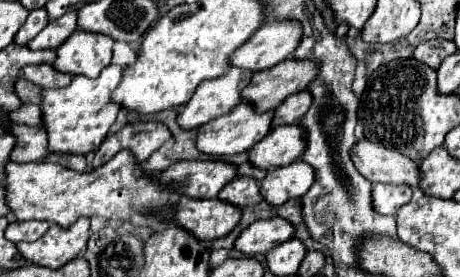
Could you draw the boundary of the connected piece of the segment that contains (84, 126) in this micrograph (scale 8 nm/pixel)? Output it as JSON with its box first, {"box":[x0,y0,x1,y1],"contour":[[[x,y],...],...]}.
{"box":[43,65,123,155],"contour":[[[107,65],[97,79],[73,77],[71,85],[65,89],[43,91],[43,129],[49,135],[49,151],[55,153],[77,153],[85,155],[99,149],[105,141],[109,127],[115,123],[119,113],[119,103],[111,99],[111,93],[119,85],[123,67]]]}

